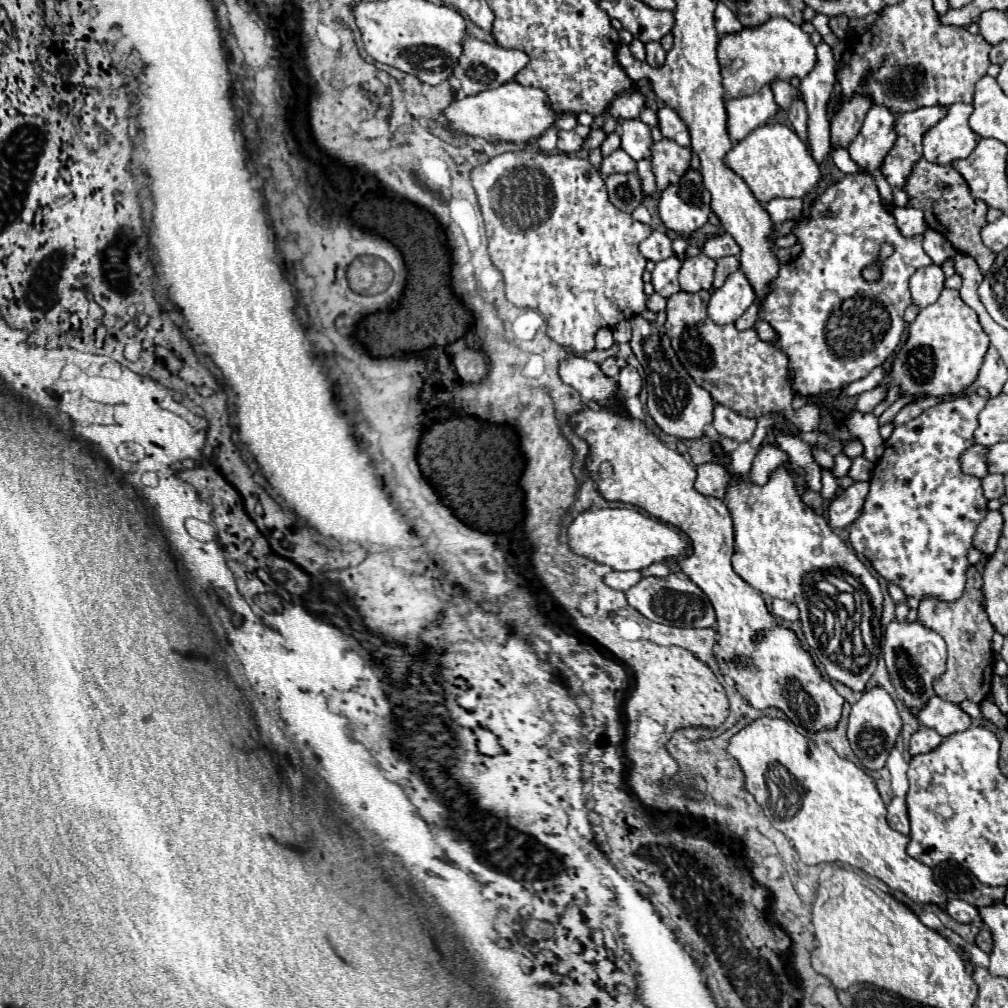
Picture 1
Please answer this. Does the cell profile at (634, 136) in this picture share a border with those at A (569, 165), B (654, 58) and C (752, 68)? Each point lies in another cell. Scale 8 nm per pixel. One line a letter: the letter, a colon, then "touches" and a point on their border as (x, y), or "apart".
A: apart
B: apart
C: apart

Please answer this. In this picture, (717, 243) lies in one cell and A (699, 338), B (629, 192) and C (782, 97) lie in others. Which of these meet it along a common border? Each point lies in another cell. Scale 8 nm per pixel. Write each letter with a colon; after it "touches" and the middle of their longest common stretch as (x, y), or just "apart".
A: apart
B: apart
C: apart

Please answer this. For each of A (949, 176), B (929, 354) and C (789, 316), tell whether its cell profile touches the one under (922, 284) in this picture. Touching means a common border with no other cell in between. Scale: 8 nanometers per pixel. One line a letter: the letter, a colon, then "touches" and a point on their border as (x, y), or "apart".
A: apart
B: touches (934, 301)
C: touches (911, 276)

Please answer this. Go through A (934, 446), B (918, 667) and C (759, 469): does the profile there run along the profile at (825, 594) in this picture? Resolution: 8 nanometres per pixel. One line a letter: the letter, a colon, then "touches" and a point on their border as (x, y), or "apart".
A: touches (876, 574)
B: touches (881, 642)
C: touches (772, 471)

